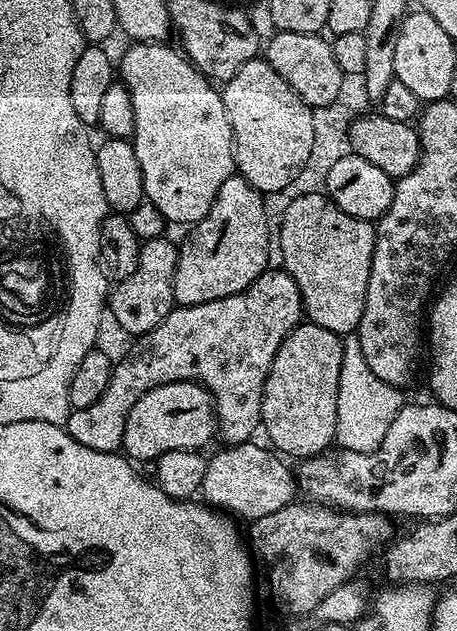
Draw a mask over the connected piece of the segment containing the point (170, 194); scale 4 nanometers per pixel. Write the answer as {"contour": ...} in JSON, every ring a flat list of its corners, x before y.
{"contour":[[141,41,128,44,128,46,128,49,123,53,123,58,120,61,118,58,117,73,133,101,133,119,135,120,133,144,137,151,137,163,141,163,143,191,146,200,151,201,153,207,157,207,157,211,161,211,161,215,169,223,175,224,176,221,179,225,194,227,201,219,205,219,205,215,209,215,209,207,213,207,213,199,217,199,217,191,221,191,221,183,225,183,225,179,229,179,236,172,235,144,233,143,233,135,229,127,229,115,225,111,222,92,208,78,204,77,178,48,175,48,176,50,170,49,170,44]]}

